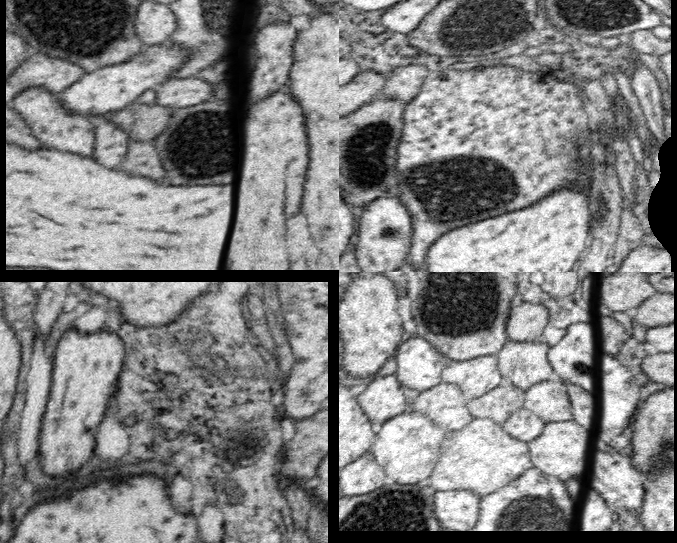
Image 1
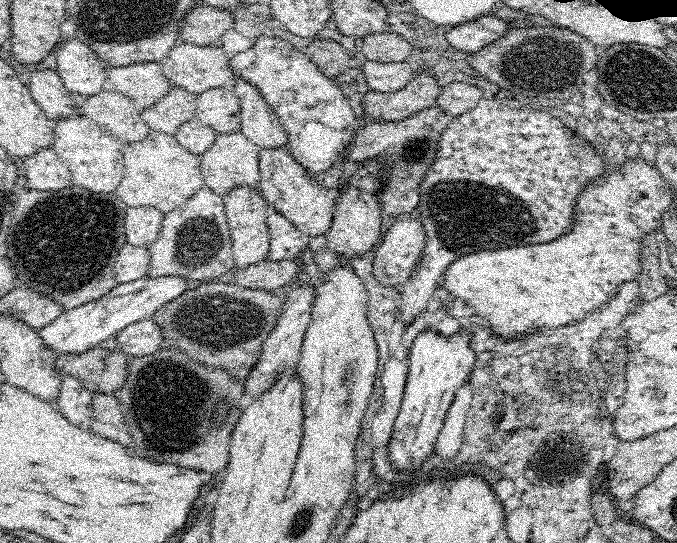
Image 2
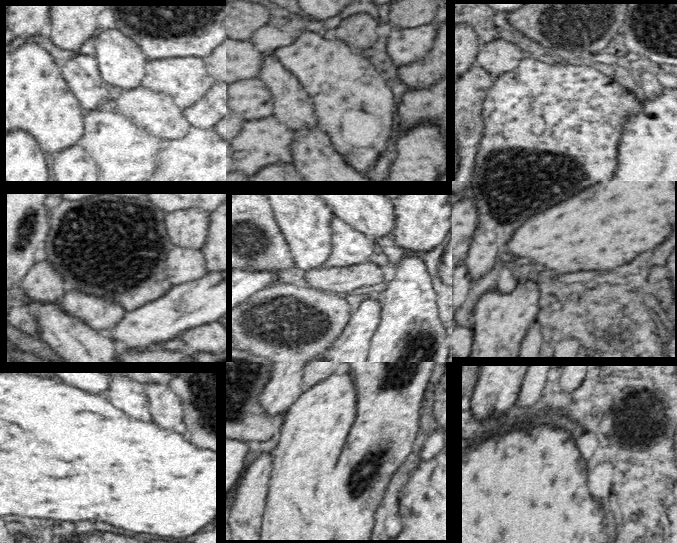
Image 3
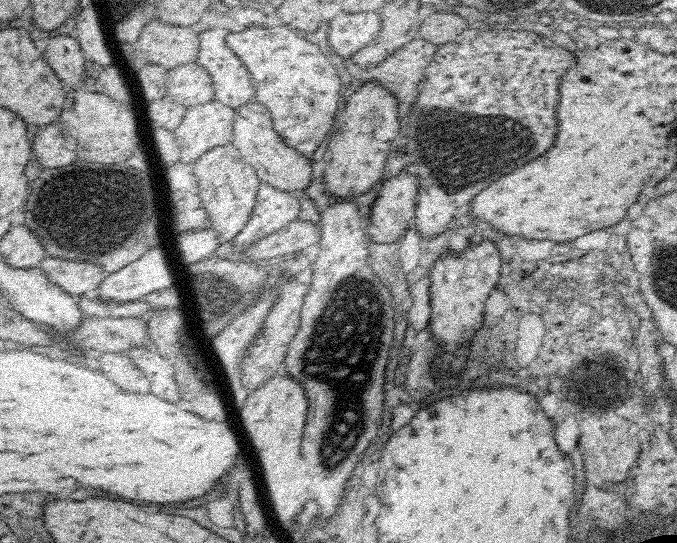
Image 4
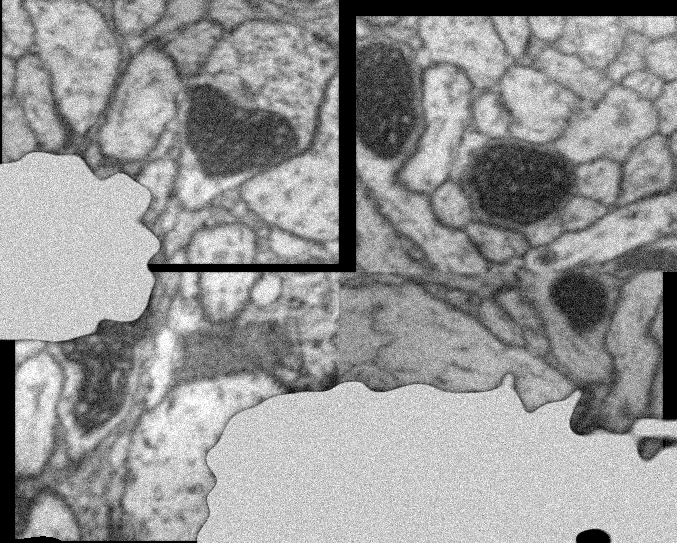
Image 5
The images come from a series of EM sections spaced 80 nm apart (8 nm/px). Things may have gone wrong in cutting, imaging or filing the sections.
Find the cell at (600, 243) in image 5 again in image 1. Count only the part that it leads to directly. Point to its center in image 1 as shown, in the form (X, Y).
(111, 89)

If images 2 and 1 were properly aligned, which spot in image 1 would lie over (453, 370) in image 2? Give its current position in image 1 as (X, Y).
(104, 351)

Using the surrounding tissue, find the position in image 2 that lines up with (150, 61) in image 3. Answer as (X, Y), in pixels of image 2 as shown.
(108, 64)

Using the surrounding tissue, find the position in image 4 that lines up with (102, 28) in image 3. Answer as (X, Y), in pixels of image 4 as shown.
(82, 13)

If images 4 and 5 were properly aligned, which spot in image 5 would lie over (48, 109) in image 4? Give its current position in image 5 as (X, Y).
(490, 81)

